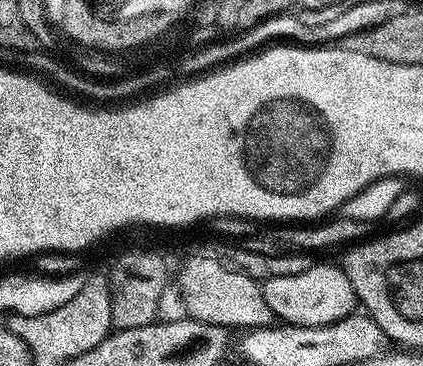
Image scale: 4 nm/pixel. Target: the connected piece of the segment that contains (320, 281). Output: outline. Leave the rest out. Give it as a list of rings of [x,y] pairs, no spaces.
[[[311,263],[304,274],[284,274],[261,281],[264,302],[274,311],[275,317],[283,325],[324,326],[335,324],[351,315],[358,304],[358,295],[352,290],[352,282],[346,269],[334,264]]]

